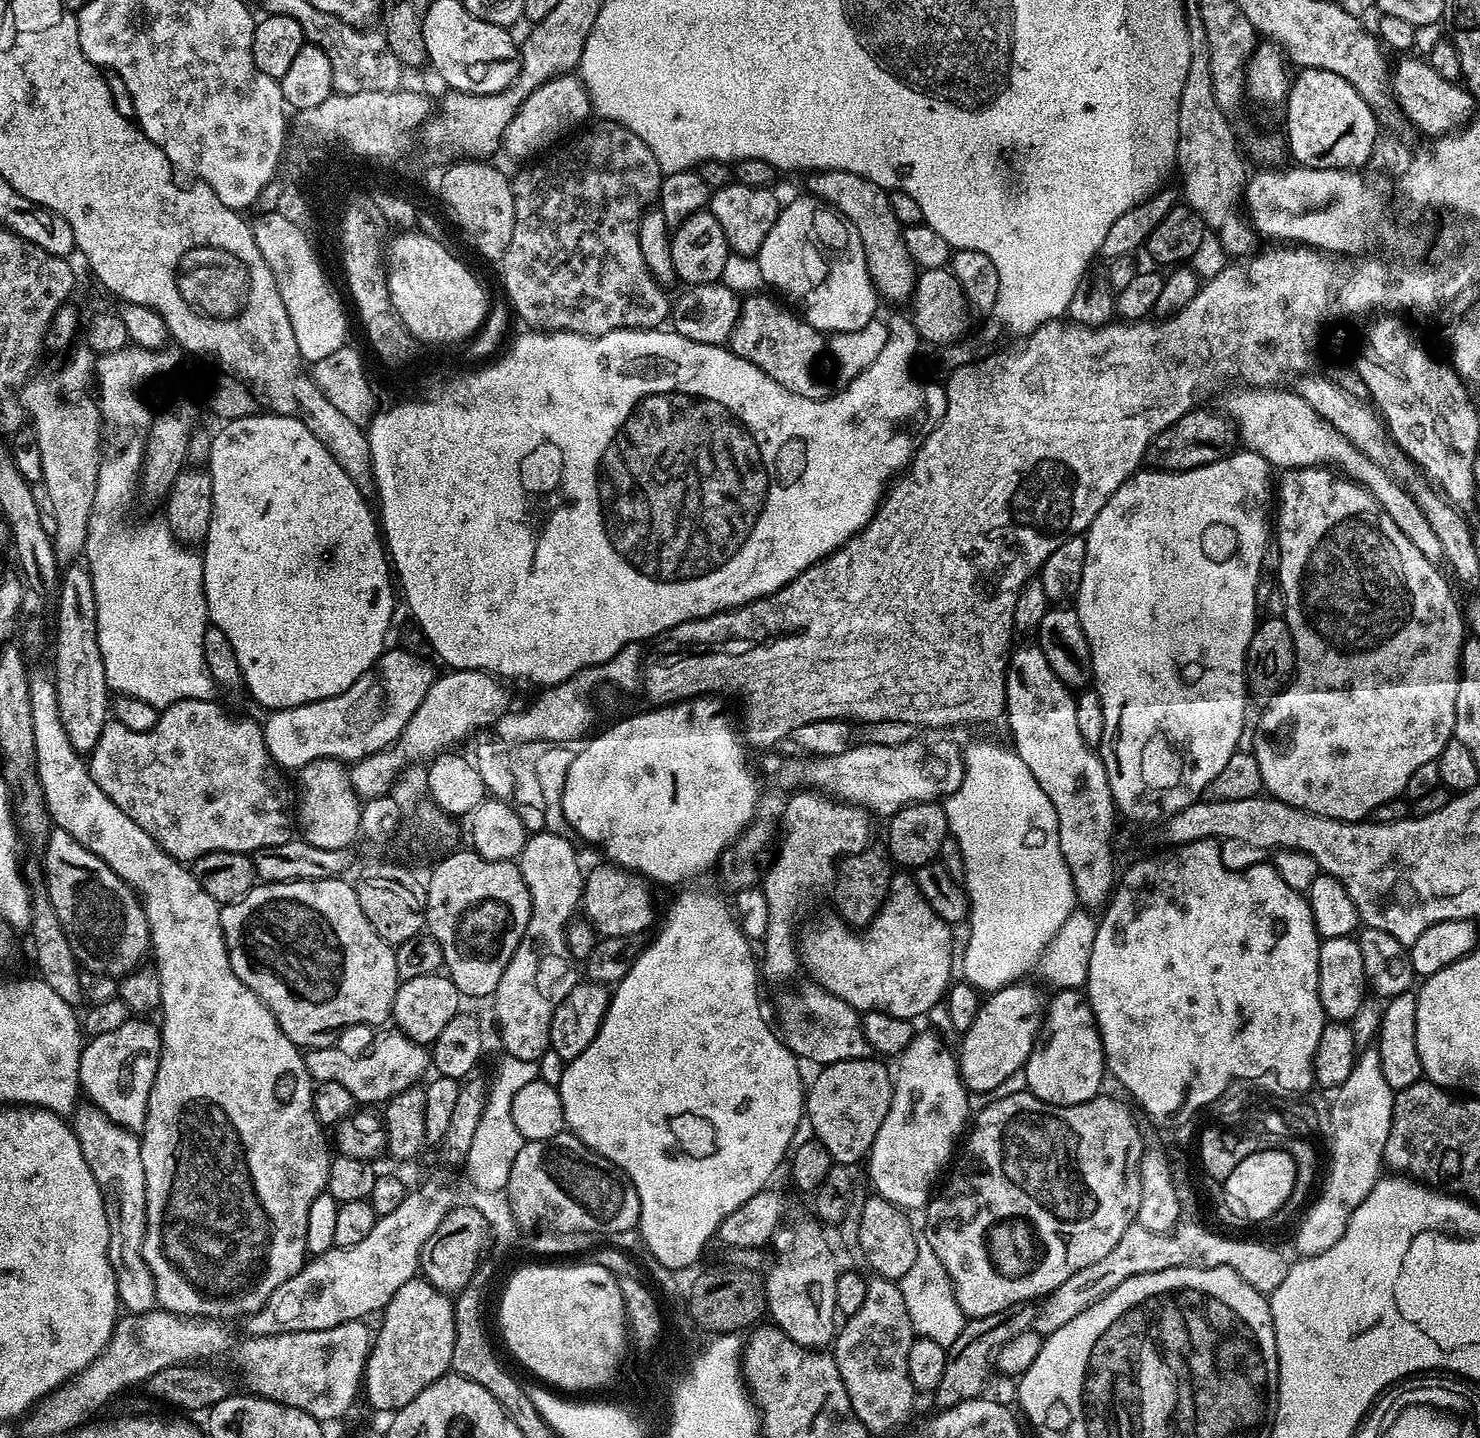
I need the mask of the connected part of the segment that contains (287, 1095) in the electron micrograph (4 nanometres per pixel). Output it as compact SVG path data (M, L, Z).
M23 617L20 622L20 644L27 664L27 676L30 690L30 716L34 724L34 750L36 751L36 774L41 782L45 806L48 816L55 827L66 830L74 842L78 842L90 854L102 858L118 878L122 878L131 888L136 889L143 905L144 912L148 915L148 929L152 934L150 952L156 961L154 967L158 978L162 982L159 1011L164 1012L164 1024L160 1028L160 1061L154 1078L154 1086L150 1090L148 1099L148 1113L146 1122L140 1136L140 1149L142 1150L142 1170L146 1170L146 1218L148 1229L144 1239L144 1260L150 1266L150 1272L156 1282L156 1298L159 1307L165 1312L176 1312L179 1316L214 1316L229 1318L228 1316L241 1316L247 1318L257 1312L286 1282L286 1278L294 1278L298 1270L306 1263L306 1218L310 1215L310 1202L318 1198L320 1192L328 1187L328 1167L332 1165L332 1156L328 1152L330 1140L324 1137L325 1129L314 1114L312 1093L314 1081L312 1075L306 1070L304 1052L278 1026L274 1014L232 972L228 951L224 945L224 935L220 925L221 905L216 903L210 894L206 894L204 885L191 871L188 872L183 863L169 854L160 843L154 839L134 818L130 818L94 782L90 774L85 757L74 746L70 746L70 738L66 738L66 730L62 726L62 714L58 714L58 698L56 697L56 682L48 663L42 658L46 634L43 626L32 618Z

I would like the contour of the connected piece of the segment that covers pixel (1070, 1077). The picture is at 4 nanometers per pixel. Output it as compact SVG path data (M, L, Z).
M1061 988L1057 996L1049 1001L1044 1019L1040 1025L1040 1035L1036 1037L1036 1045L1032 1047L1030 1058L1022 1069L1022 1077L1027 1091L1033 1092L1038 1099L1054 1106L1074 1106L1086 1102L1090 1098L1101 1095L1106 1080L1106 1061L1100 1031L1092 1013L1092 1007L1087 995L1075 988Z

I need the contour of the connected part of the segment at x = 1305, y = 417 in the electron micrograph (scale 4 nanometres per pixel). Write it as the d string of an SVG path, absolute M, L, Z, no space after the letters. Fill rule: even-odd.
M1244 390L1240 396L1240 422L1238 421L1239 439L1245 440L1247 447L1251 451L1256 452L1262 458L1266 458L1269 465L1280 467L1280 470L1290 468L1314 468L1317 466L1337 466L1338 464L1343 473L1347 477L1364 485L1368 493L1378 501L1379 504L1390 514L1394 526L1398 526L1398 530L1402 530L1402 534L1406 534L1406 538L1410 538L1410 543L1419 550L1422 558L1426 558L1431 564L1440 566L1444 564L1444 554L1442 552L1442 542L1438 542L1438 537L1434 535L1434 529L1430 527L1430 522L1426 522L1426 514L1422 514L1420 503L1415 495L1411 496L1408 490L1397 483L1396 480L1390 478L1390 474L1386 474L1386 470L1382 470L1382 466L1378 466L1375 462L1370 462L1370 458L1366 458L1364 452L1350 443L1334 428L1334 426L1324 421L1318 413L1311 408L1310 404L1300 397L1296 390L1290 392L1276 392L1280 390Z

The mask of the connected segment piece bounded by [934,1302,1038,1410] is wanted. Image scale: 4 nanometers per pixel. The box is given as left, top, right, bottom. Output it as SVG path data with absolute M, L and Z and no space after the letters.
M1035 1303L1015 1304L1012 1308L1002 1310L998 1314L978 1316L965 1323L962 1334L958 1334L958 1342L950 1345L946 1351L946 1370L942 1374L942 1382L938 1382L934 1399L937 1409L946 1409L958 1402L979 1400L988 1388L988 1379L997 1367L997 1356L1004 1346L1018 1334L1031 1329L1036 1322L1038 1308Z

